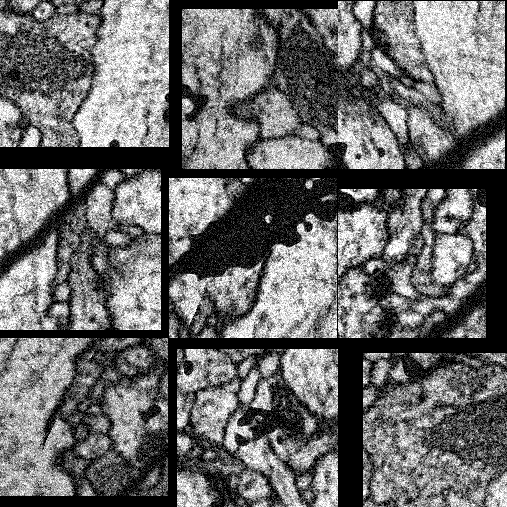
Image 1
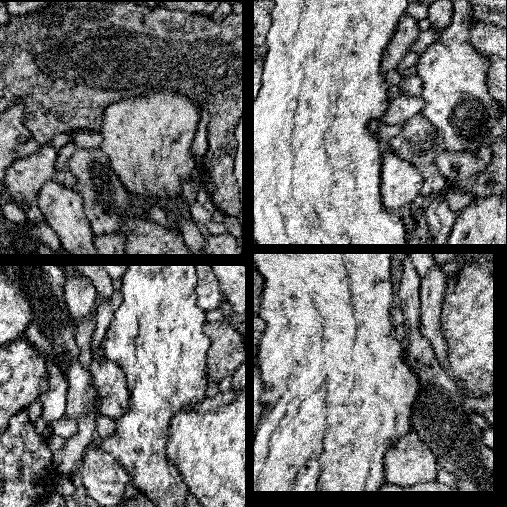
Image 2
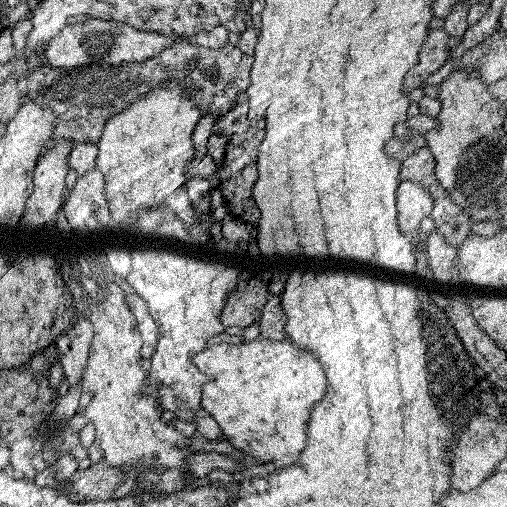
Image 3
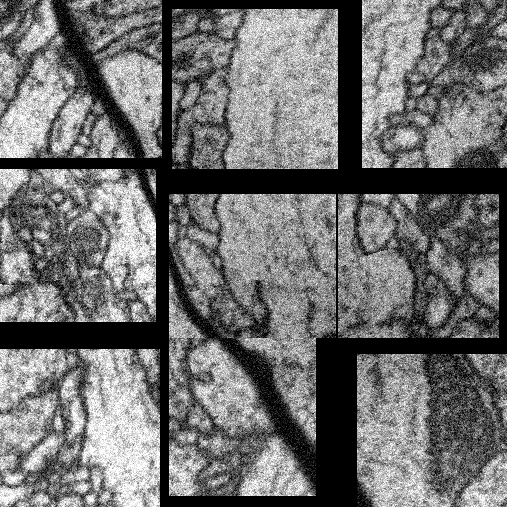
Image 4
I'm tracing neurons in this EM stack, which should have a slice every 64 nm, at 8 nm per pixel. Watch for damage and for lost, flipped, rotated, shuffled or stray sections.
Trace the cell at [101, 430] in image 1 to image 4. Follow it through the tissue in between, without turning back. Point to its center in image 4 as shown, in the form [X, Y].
[428, 105]

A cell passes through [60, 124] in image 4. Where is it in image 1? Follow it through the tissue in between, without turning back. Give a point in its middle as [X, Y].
[212, 409]

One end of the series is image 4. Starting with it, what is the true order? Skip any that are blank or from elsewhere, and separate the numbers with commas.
4, 3, 2, 1

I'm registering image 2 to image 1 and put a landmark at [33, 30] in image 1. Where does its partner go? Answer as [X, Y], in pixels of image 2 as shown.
[214, 33]

